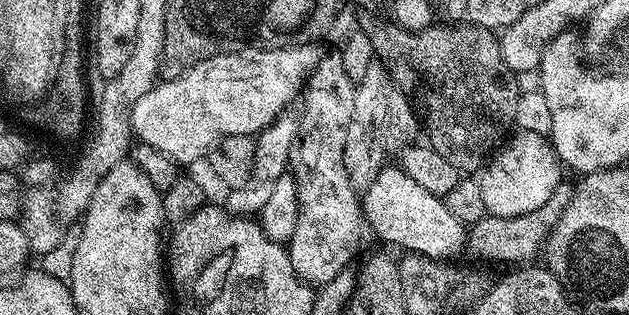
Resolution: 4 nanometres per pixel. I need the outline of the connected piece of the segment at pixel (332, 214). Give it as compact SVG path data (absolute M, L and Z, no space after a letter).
M326 54L307 80L307 90L303 95L305 108L297 119L297 140L289 154L289 171L297 182L299 221L295 225L295 233L289 238L287 250L295 273L310 285L324 285L335 281L335 277L339 277L339 273L352 264L349 262L356 257L357 250L361 247L363 203L359 198L358 188L351 185L345 168L345 133L351 125L351 113L355 113L356 92L355 80L343 73L340 54Z

